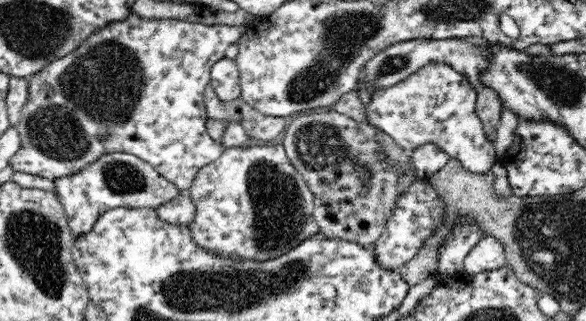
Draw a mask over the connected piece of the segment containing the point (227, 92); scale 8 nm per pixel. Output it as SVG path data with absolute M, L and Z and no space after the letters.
M234 59L218 60L211 68L210 85L220 101L228 102L241 96L239 70Z

